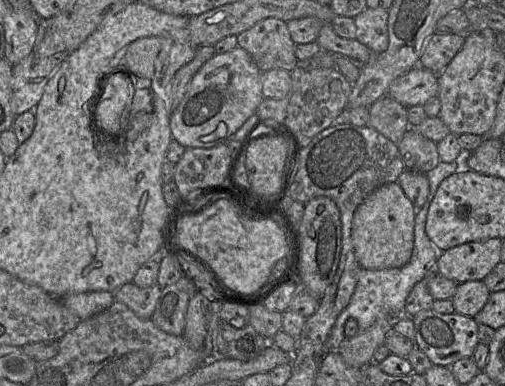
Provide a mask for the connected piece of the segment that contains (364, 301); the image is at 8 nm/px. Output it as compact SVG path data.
M462 160L453 162L440 161L439 164L426 173L429 181L429 195L421 209L417 210L414 225L414 246L411 258L407 264L400 268L370 270L361 268L355 290L348 305L338 315L326 341L323 343L323 356L338 351L346 340L344 333L345 323L349 318L355 318L358 322L358 334L370 327L377 319L399 319L405 313L405 301L414 285L422 280L431 271L434 271L439 251L436 245L429 239L425 231L426 218L430 204L436 194L440 183L451 174L459 171Z

